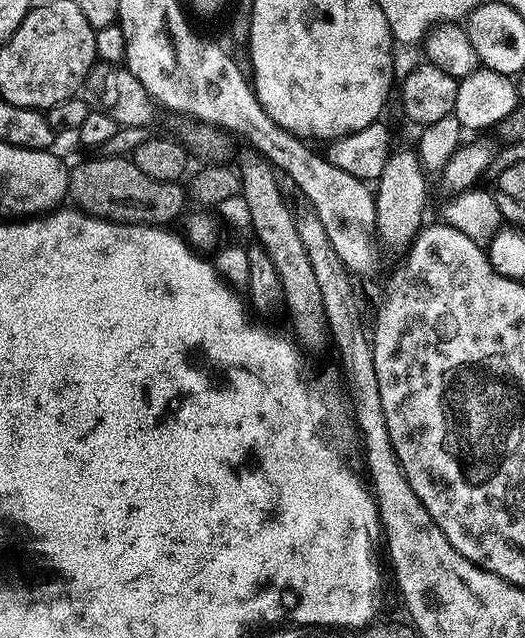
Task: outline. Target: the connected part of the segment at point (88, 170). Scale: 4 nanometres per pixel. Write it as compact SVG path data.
M127 156L98 157L70 171L71 194L78 209L111 222L138 222L144 226L161 227L171 224L179 213L182 215L188 209L189 195L179 182L153 180L153 176L145 176L145 172L141 172L135 161Z

